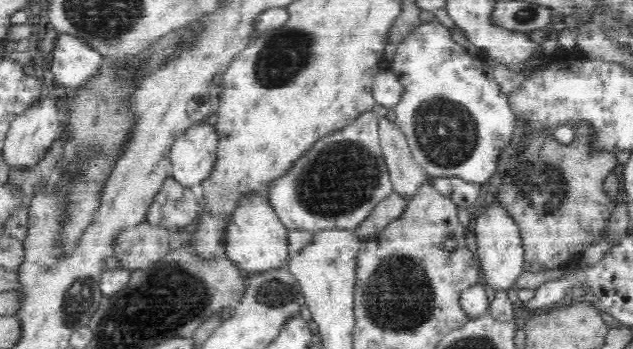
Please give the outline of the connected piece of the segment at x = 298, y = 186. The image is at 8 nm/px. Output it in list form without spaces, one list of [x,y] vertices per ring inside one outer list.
[[[366,111],[358,115],[352,124],[317,140],[310,151],[293,164],[290,172],[286,172],[285,176],[280,176],[269,185],[266,196],[288,230],[318,232],[340,227],[355,232],[355,228],[366,220],[376,205],[392,192],[393,184],[379,144],[379,119],[374,111]]]

